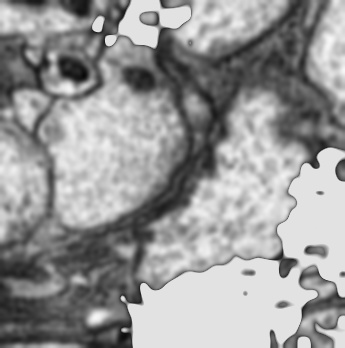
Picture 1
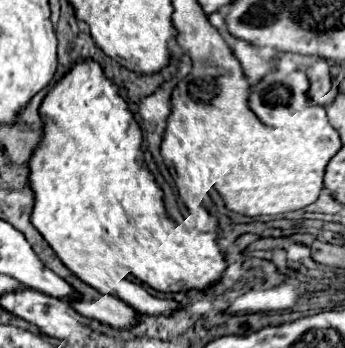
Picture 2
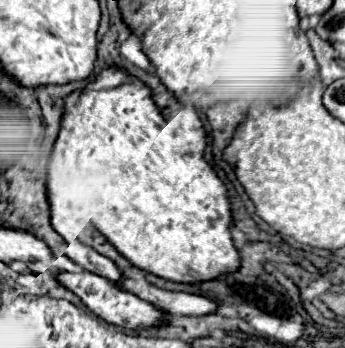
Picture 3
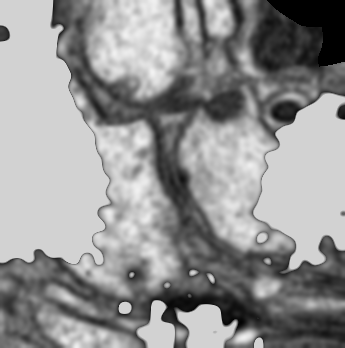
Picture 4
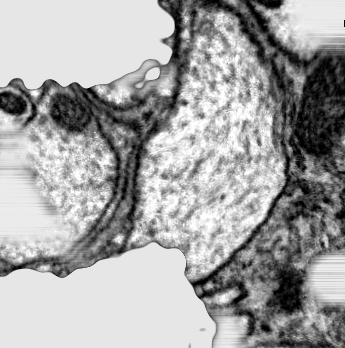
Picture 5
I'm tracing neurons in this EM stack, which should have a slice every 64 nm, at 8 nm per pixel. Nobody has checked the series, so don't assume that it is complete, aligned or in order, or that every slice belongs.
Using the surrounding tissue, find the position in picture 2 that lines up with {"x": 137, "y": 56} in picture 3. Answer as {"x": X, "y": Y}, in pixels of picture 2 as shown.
{"x": 86, "y": 29}

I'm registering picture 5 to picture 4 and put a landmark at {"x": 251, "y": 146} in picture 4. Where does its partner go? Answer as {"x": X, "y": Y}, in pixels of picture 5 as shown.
{"x": 45, "y": 144}

